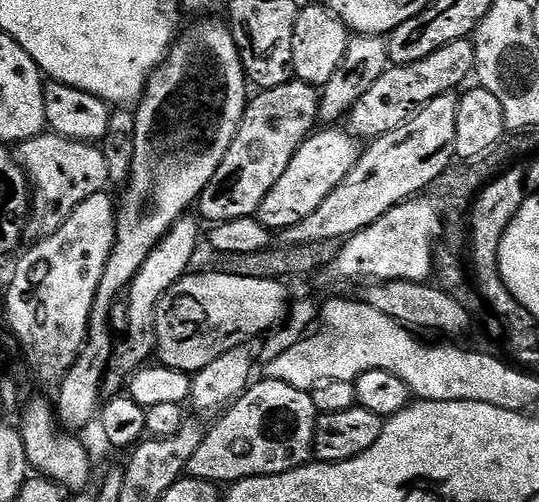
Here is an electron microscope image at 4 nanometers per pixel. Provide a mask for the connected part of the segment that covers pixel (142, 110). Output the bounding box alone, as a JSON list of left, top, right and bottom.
[55,21,248,432]

